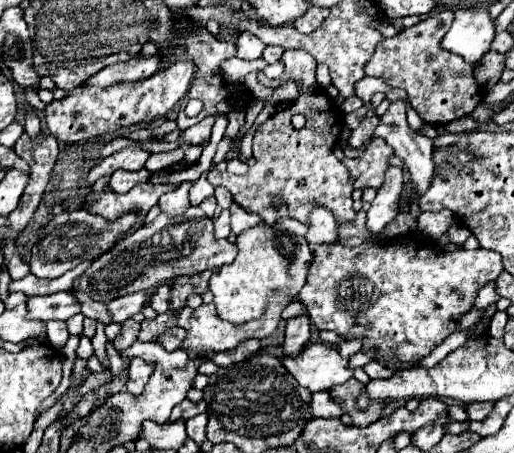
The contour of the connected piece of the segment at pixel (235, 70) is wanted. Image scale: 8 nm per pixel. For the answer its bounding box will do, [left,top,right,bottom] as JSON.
[220,58,266,82]

